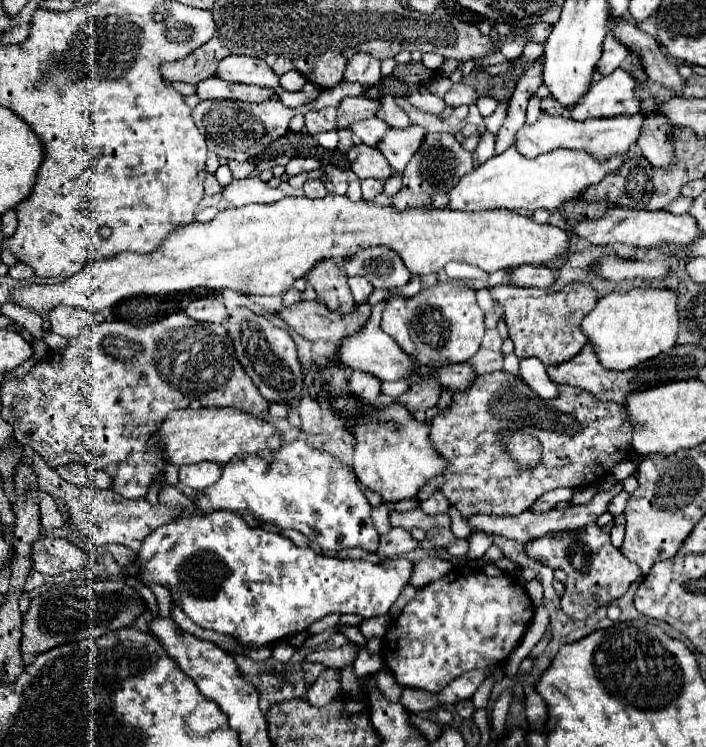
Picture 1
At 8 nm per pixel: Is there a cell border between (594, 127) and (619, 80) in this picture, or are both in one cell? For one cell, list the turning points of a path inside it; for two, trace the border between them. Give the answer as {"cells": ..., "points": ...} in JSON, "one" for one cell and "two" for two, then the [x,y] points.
{"cells":"two","points":[[568,113],[571,118],[574,118],[578,121],[585,121],[589,118],[610,118],[618,115],[632,116],[640,113]]}

